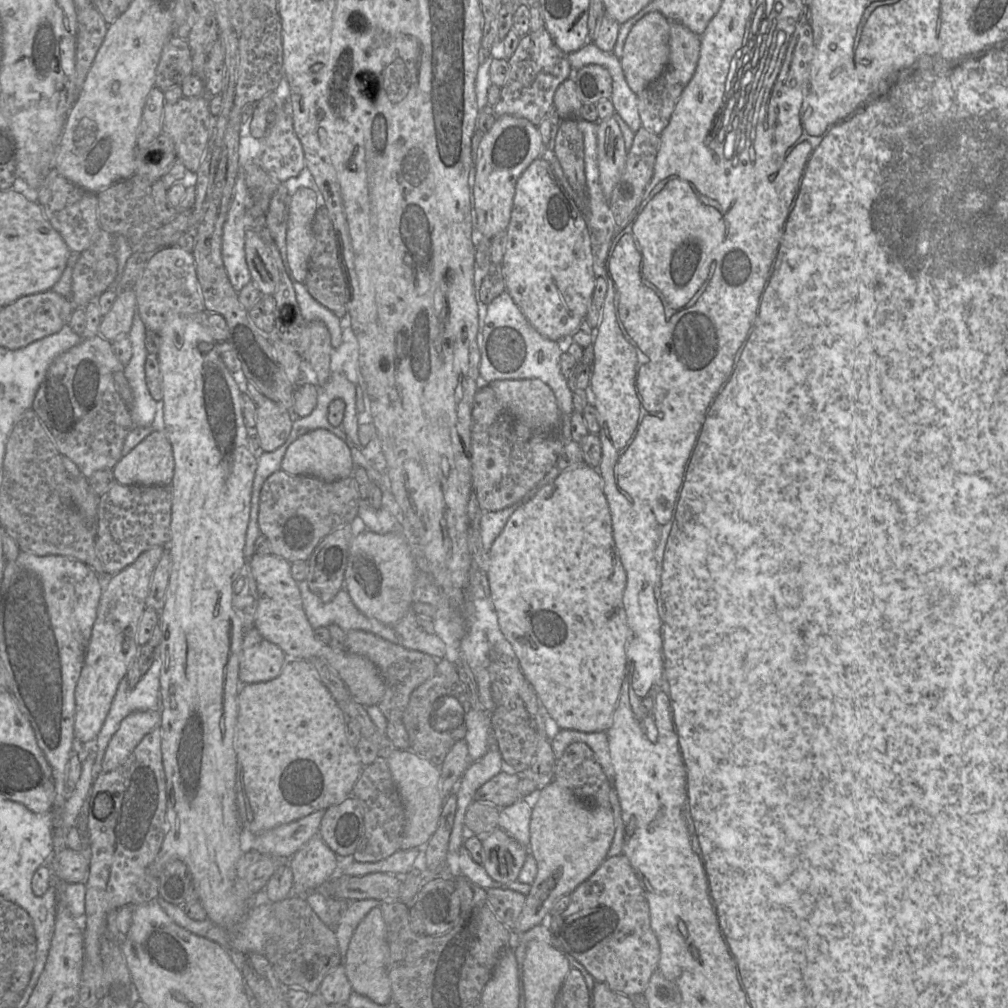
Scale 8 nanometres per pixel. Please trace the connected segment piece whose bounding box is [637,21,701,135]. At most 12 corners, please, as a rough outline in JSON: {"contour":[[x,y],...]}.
{"contour":[[671,21],[664,72],[637,94],[661,135],[694,75],[701,38]]}

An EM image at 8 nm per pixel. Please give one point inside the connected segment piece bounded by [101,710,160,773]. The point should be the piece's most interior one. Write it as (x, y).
(136, 725)

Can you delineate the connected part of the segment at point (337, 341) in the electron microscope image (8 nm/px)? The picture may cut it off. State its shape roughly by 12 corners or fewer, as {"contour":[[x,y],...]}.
{"contour":[[292,281],[303,318],[323,322],[332,348],[342,343],[341,319],[318,303],[304,283]]}

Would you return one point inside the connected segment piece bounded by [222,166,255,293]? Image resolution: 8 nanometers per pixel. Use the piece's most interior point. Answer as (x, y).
(238, 220)

